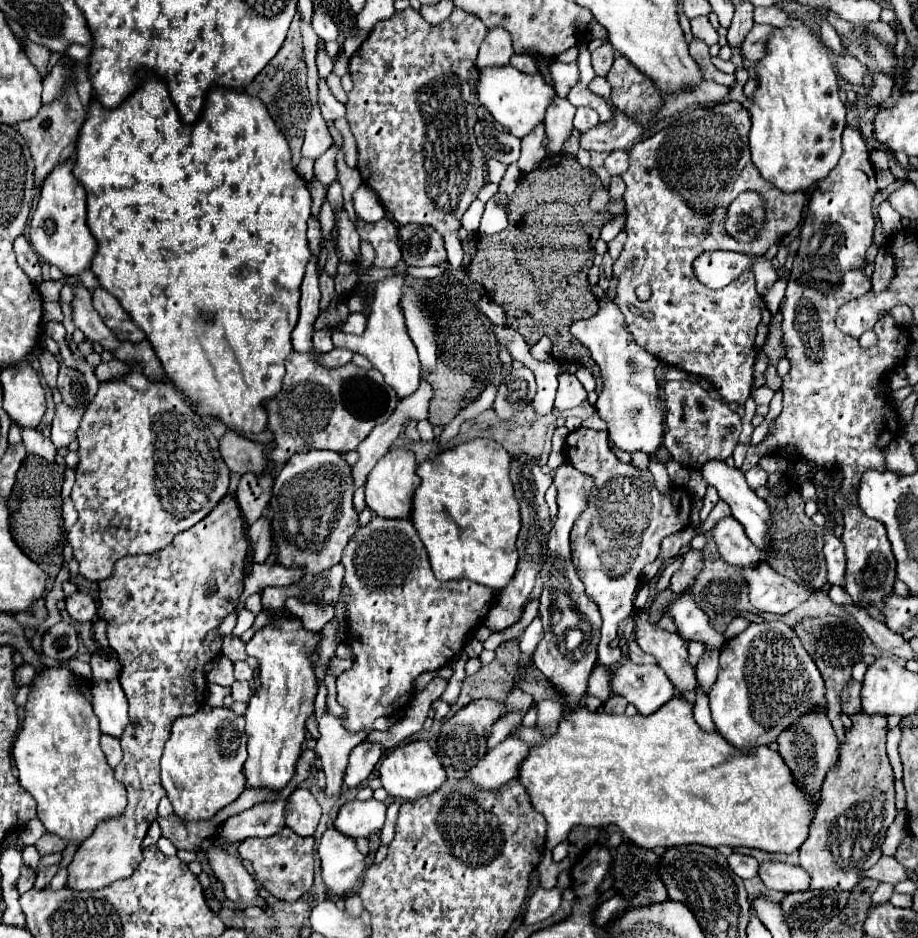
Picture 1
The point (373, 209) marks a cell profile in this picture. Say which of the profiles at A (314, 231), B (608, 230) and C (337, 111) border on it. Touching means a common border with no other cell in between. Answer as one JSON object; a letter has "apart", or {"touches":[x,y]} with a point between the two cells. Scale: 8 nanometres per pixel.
{"A":"apart","B":"apart","C":"apart"}

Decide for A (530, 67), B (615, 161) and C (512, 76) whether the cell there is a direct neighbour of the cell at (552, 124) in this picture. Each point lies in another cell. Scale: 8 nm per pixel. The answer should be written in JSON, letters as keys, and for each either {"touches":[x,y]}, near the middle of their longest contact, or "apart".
{"A":"apart","B":"apart","C":{"touches":[548,108]}}

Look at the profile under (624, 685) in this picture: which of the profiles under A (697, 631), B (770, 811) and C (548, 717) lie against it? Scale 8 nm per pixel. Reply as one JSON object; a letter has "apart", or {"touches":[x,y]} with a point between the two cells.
{"A":"apart","B":{"touches":[659,707]},"C":"apart"}

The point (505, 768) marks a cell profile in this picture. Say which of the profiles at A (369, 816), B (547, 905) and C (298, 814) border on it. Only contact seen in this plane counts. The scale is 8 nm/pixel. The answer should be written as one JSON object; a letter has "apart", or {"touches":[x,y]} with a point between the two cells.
{"A":"apart","B":"apart","C":"apart"}

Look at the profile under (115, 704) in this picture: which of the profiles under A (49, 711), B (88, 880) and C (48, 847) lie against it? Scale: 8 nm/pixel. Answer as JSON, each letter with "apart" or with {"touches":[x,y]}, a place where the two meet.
{"A":{"touches":[96,717]},"B":{"touches":[127,707]},"C":"apart"}

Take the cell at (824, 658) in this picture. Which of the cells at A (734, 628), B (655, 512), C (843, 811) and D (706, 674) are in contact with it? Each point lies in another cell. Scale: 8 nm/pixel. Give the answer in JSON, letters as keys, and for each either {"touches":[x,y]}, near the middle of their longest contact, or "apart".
{"A":"apart","B":"apart","C":{"touches":[844,737]},"D":"apart"}

